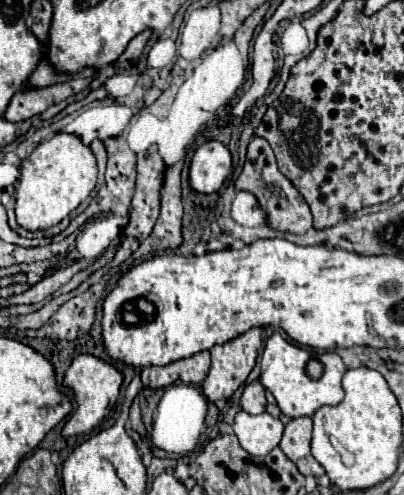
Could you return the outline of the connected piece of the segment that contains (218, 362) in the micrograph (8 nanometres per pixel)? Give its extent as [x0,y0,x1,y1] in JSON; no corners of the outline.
[201,328,263,402]

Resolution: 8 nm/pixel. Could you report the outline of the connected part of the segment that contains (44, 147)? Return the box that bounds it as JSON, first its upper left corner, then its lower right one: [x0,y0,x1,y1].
[15,134,97,232]

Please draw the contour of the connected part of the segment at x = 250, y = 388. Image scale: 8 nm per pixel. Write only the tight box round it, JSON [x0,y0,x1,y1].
[241,380,267,416]

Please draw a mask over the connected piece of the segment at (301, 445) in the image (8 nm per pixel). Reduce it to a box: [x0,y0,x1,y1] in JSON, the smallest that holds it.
[279,416,325,478]

